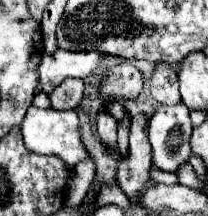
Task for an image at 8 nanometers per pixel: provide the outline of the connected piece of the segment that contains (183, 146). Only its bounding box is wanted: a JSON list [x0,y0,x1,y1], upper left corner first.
[149,102,191,172]

